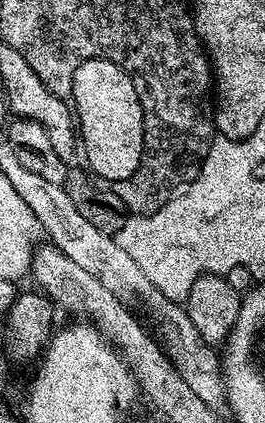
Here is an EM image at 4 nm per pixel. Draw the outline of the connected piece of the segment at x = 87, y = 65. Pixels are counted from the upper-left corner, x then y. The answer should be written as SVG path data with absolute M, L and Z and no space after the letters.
M86 60L72 76L70 99L89 170L108 183L132 177L144 153L144 112L128 73L109 60Z

